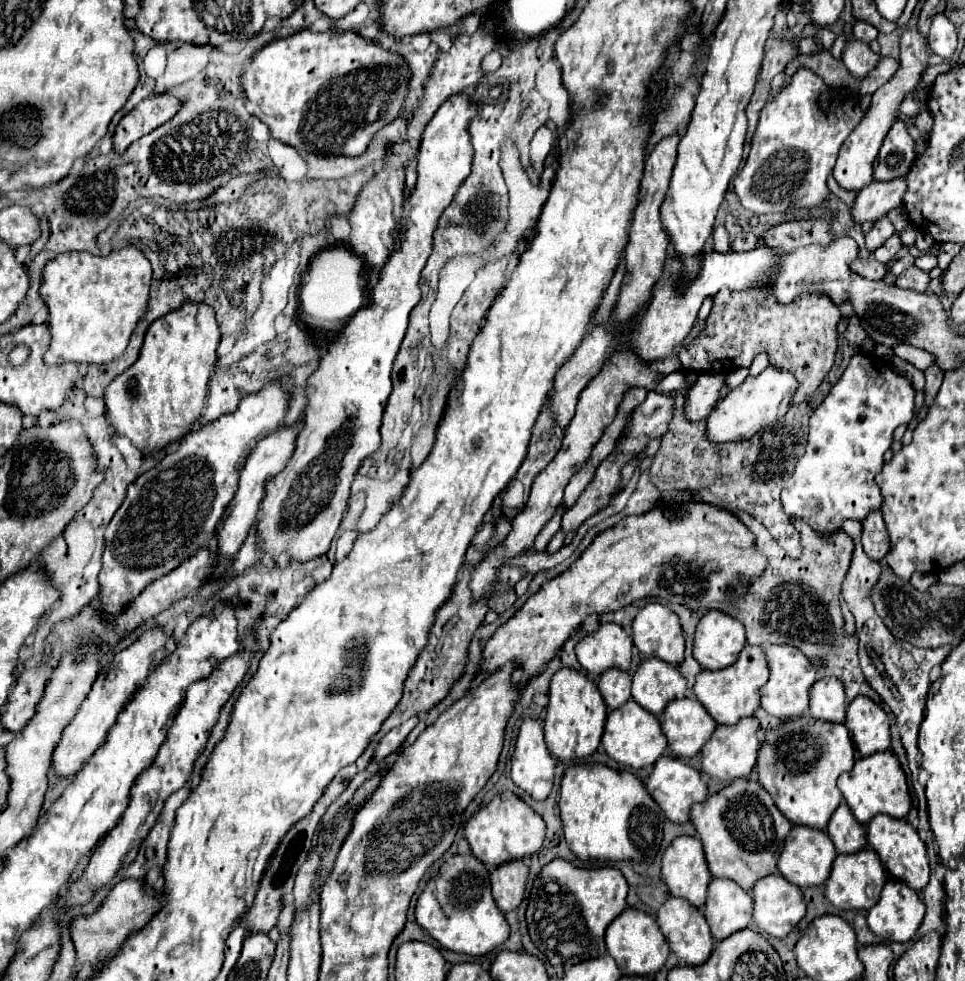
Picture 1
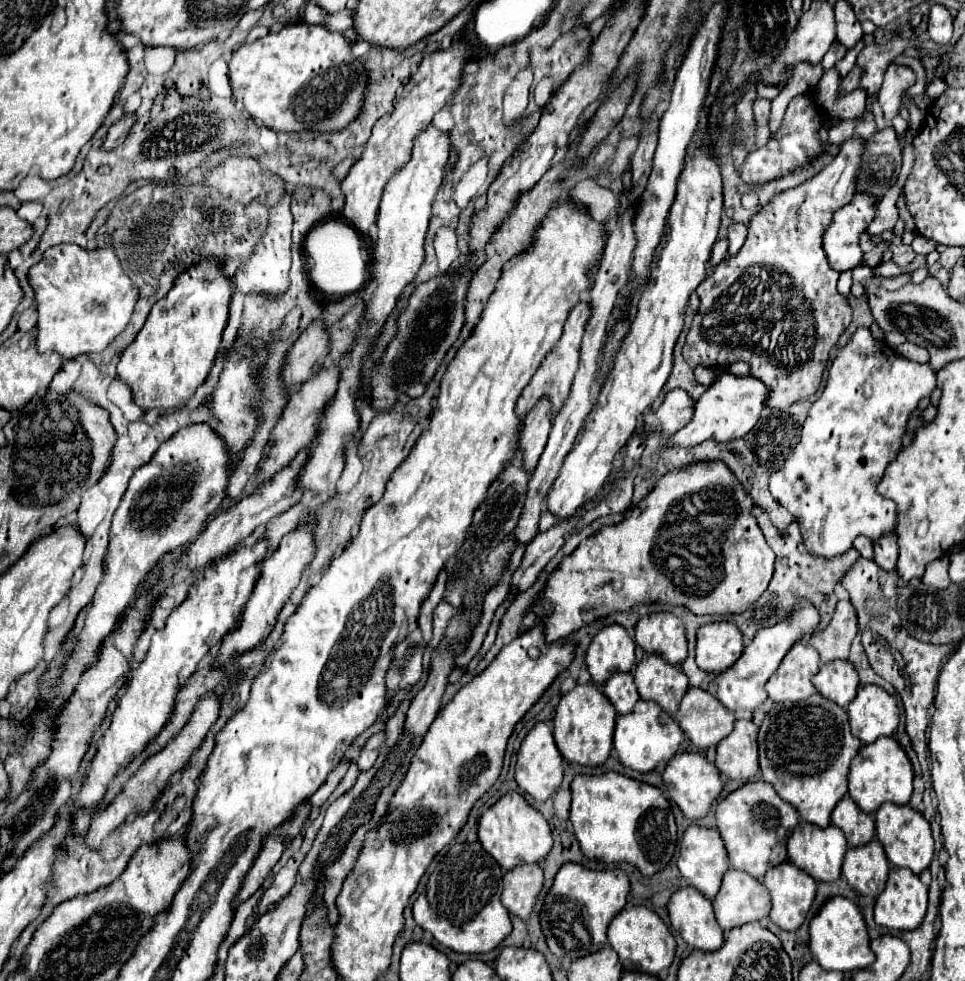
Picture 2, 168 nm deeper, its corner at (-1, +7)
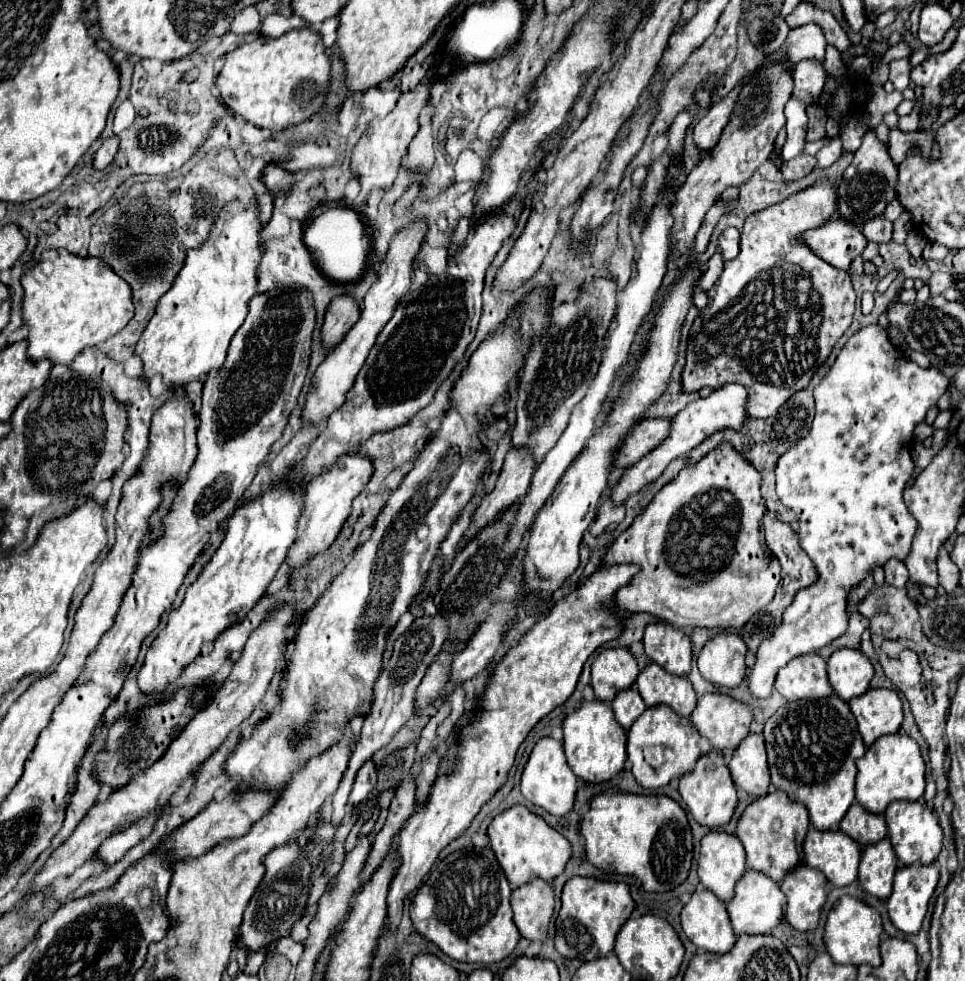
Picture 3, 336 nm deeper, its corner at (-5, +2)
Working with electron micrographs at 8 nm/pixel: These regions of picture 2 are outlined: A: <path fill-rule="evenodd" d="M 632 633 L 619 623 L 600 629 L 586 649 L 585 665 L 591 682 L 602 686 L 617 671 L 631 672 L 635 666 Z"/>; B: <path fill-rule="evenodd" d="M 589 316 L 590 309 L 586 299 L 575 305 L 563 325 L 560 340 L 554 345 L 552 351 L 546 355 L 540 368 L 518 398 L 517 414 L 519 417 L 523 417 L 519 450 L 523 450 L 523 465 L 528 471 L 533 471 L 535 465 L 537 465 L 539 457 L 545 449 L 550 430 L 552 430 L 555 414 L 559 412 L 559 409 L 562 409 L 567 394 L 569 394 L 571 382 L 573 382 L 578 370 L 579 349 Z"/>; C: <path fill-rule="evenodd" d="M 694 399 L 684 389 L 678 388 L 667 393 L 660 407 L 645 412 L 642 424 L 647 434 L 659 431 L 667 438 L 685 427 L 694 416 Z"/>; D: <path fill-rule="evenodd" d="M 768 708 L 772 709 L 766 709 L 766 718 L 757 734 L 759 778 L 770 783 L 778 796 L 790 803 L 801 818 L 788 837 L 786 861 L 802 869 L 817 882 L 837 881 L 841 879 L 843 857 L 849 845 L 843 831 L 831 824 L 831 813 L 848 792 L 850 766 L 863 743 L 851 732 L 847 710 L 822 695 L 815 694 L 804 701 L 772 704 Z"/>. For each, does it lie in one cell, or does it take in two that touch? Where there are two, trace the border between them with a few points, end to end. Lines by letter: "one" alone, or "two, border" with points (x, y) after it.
A: one
B: two, border (554, 414), (552, 412), (552, 403), (543, 394), (523, 417)
C: one
D: two, border (801, 820), (808, 820), (823, 827), (830, 824)

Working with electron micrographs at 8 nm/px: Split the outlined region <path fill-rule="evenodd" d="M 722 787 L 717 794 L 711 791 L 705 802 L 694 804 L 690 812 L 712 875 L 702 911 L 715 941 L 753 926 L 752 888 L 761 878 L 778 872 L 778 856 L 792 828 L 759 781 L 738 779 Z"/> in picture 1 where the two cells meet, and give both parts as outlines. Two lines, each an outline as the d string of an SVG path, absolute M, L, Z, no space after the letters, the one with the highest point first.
M738 779L722 787L725 788L719 790L717 794L711 791L705 802L692 806L690 821L694 824L698 837L701 839L712 878L733 880L744 890L751 892L758 880L773 872L778 872L778 856L781 855L785 837L789 835L792 825L781 814L781 811L778 811L775 801L759 781Z
M712 878L703 915L715 941L725 940L753 926L754 901L750 891L725 878Z

